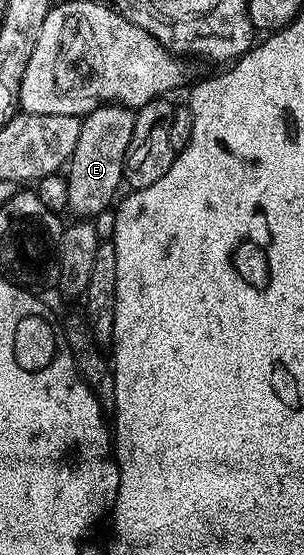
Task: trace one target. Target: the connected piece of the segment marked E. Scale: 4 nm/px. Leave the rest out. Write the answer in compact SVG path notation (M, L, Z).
M116 102L100 104L81 120L79 142L75 142L73 157L67 165L68 211L74 212L72 214L74 217L94 218L101 211L109 210L118 199L117 187L122 187L123 184L125 151L131 142L131 134L134 130L134 109Z

